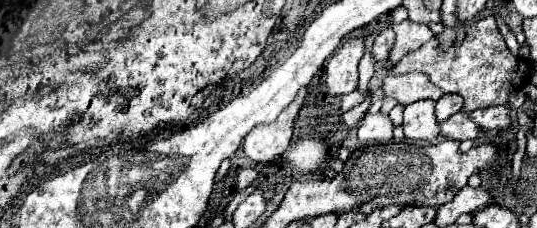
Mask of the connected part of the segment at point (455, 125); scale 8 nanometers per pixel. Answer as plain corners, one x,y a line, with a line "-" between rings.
463,111
451,115
451,119
447,119
447,121
441,121
439,129
441,129
441,137
445,137
445,139
459,139
459,141
475,139
481,133
481,127
471,123
467,113
463,113

